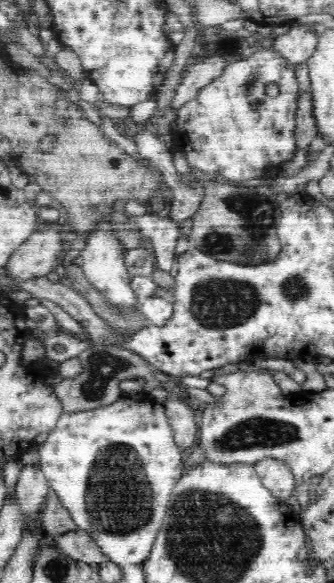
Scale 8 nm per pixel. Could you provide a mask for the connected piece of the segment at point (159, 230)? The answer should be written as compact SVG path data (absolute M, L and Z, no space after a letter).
M147 212L143 216L127 217L143 238L150 238L155 265L169 273L175 258L175 246L180 229L177 222L170 216L159 218Z

